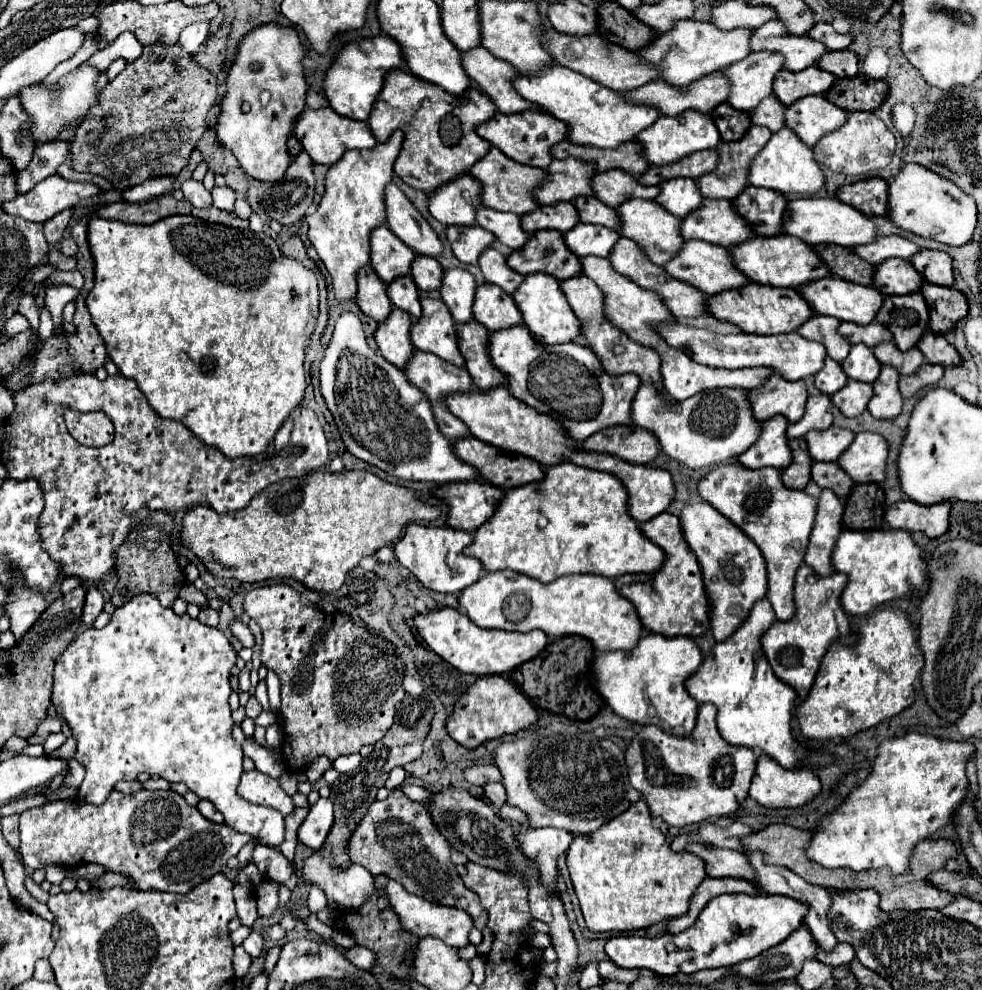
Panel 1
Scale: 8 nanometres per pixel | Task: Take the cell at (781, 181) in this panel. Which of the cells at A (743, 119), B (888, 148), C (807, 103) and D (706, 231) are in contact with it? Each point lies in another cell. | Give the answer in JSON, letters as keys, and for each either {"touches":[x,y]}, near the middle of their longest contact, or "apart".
{"A":"apart","B":{"touches":[814,157]},"C":{"touches":[799,137]},"D":"apart"}

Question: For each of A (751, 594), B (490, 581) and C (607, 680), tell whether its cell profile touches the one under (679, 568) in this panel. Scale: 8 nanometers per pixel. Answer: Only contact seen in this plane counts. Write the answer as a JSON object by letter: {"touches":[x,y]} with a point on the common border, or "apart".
{"A":{"touches":[700,569]},"B":{"touches":[628,601]},"C":{"touches":[672,636]}}

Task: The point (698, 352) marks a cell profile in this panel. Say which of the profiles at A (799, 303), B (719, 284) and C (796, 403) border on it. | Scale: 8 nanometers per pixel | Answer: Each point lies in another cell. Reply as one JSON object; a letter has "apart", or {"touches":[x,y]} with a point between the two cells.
{"A":{"touches":[769,334]},"B":"apart","C":{"touches":[786,377]}}

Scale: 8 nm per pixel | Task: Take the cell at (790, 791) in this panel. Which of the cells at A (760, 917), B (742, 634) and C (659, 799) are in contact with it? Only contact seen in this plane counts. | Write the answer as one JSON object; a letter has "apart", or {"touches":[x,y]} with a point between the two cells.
{"A":"apart","B":{"touches":[785,767]},"C":{"touches":[753,775]}}

